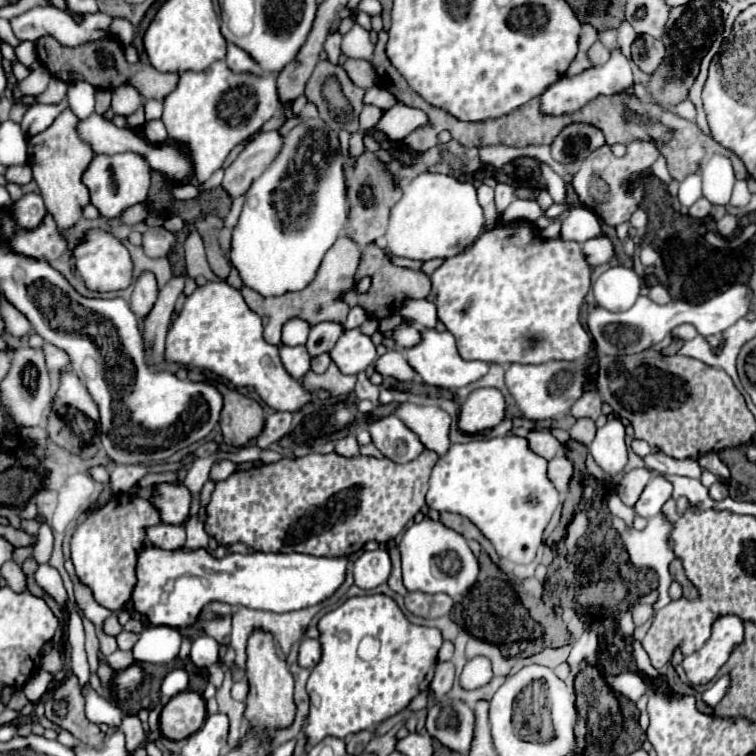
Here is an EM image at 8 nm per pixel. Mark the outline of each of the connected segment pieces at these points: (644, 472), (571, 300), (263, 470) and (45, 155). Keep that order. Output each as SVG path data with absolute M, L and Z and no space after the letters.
M638 467L638 469L632 469L628 473L624 473L624 479L622 479L622 491L620 491L620 499L634 507L634 501L638 499L638 493L642 493L646 481L650 481L652 477L652 469L650 467Z
M498 221L492 229L486 229L468 249L464 249L462 253L448 257L432 275L432 289L436 293L436 309L438 309L438 321L442 321L446 325L446 329L456 337L456 345L458 351L462 355L462 359L480 359L486 363L546 363L546 361L554 361L554 359L564 359L564 361L574 361L580 357L586 357L592 353L594 349L594 341L592 335L588 333L588 329L582 327L580 323L580 309L586 301L586 295L590 291L590 265L586 263L582 249L576 241L564 241L560 235L546 239L538 233L538 229L534 227L534 223L530 221L512 221L512 223L502 223Z
M424 451L422 457L398 465L386 457L352 457L346 459L338 453L312 453L306 457L282 457L276 463L252 467L248 471L236 471L228 479L218 481L208 503L206 531L222 545L246 543L254 551L262 553L306 553L318 557L348 557L364 547L368 541L394 539L410 519L426 505L428 477L438 455Z
M64 109L48 129L28 139L28 165L32 169L34 181L40 187L46 209L54 215L60 229L72 227L82 217L82 207L90 203L88 189L80 183L80 177L82 169L86 169L86 165L92 161L94 153L92 147L80 139L76 129L78 121L80 119L72 113L72 109Z

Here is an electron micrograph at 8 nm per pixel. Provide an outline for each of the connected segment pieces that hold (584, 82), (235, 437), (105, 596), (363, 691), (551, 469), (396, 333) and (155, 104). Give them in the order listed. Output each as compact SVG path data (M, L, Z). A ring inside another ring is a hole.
M620 49L612 51L608 63L586 69L574 77L562 77L560 81L556 81L554 85L550 85L542 95L540 95L540 111L544 115L568 115L568 113L576 113L580 111L586 103L590 103L592 99L596 99L598 95L616 95L626 91L628 87L632 87L632 69L630 69L630 61L620 53Z
M218 383L218 391L224 397L224 409L220 415L224 443L232 447L242 447L248 439L256 437L262 431L264 411L254 399L238 393L236 389L232 391L224 383Z
M124 493L114 495L104 507L76 527L70 543L76 577L82 585L92 589L98 605L116 613L128 603L130 589L134 587L134 553L138 545L144 545L144 527L158 523L158 513L154 513L154 507L144 497Z
M382 593L350 597L318 621L318 631L322 657L308 679L310 717L306 735L310 745L316 745L328 735L344 739L350 733L370 729L400 713L410 699L432 681L436 655L444 643L442 633L436 627L410 623L398 603ZM366 635L380 641L380 655L374 661L362 661L356 653L360 639Z
M558 453L558 457L550 459L550 463L548 463L548 477L550 477L550 481L554 483L554 487L560 493L568 493L572 475L574 475L574 465L572 465L572 461L564 453Z
M402 319L400 325L392 331L390 339L394 341L396 349L406 351L406 349L416 347L416 345L422 341L422 335L420 335L420 329L418 329L418 325L416 325L414 321L410 321L410 319Z
M148 99L144 103L144 113L146 113L146 121L154 121L162 117L162 101L156 99Z

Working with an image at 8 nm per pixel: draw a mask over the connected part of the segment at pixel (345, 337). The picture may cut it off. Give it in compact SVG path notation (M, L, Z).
M350 329L342 333L336 347L330 351L330 357L342 373L356 375L364 371L378 355L368 335L360 333L360 329Z

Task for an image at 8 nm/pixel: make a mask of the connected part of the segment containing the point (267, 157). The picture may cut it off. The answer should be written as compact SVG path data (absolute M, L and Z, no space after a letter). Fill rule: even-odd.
M278 131L260 133L240 155L238 159L226 167L222 187L230 197L244 195L252 181L258 179L264 169L278 157L282 149L282 135Z

